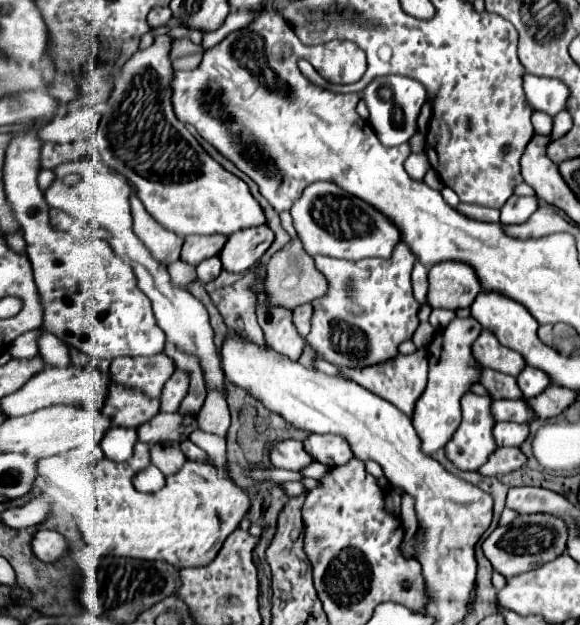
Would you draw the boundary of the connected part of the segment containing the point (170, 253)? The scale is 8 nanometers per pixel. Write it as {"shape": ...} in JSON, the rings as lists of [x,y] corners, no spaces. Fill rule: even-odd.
{"shape":[[[129,183],[129,187],[131,187],[129,201],[131,201],[133,221],[135,221],[135,235],[141,237],[141,241],[147,245],[147,249],[151,251],[151,255],[153,255],[159,263],[169,265],[169,263],[177,261],[177,259],[179,259],[179,253],[181,253],[183,239],[181,239],[179,235],[173,235],[173,233],[169,233],[167,229],[163,229],[163,225],[159,225],[159,223],[143,209],[143,203],[141,203],[139,197],[137,197],[133,183]]]}

